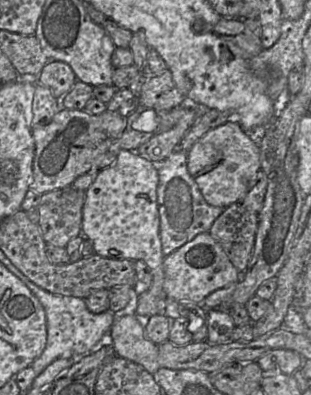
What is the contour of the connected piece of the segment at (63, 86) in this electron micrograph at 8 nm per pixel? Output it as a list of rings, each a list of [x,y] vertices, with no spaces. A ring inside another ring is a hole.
[[[49,60],[38,75],[38,83],[47,87],[59,100],[69,92],[77,78],[65,62]]]

